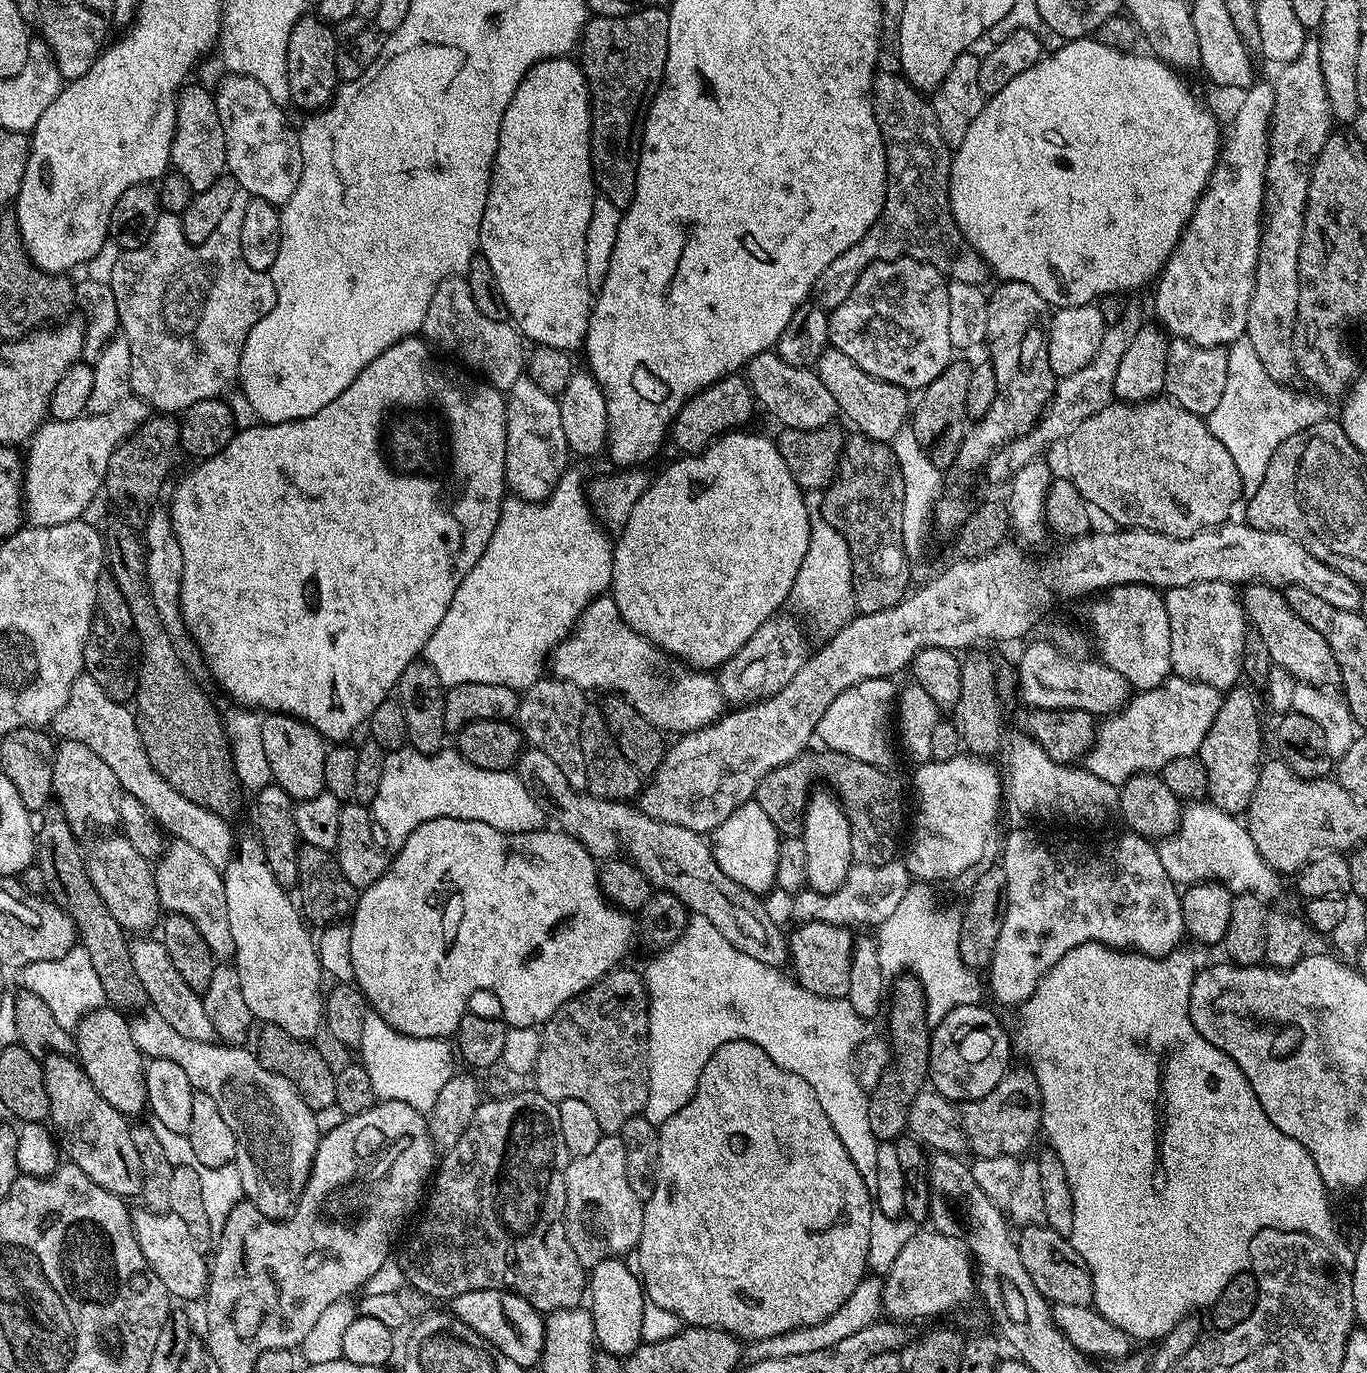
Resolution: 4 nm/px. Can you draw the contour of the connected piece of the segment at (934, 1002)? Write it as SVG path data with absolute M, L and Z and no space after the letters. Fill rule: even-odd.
M916 882L906 890L902 903L890 913L886 922L878 925L874 932L878 962L885 977L895 978L911 974L924 987L924 1005L929 1025L935 1026L958 1006L981 1003L982 980L975 971L962 962L958 954L960 916L936 908L936 900L927 883Z

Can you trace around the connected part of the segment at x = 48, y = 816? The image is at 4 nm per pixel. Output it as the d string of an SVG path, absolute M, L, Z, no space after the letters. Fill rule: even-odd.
M49 802L38 820L36 833L36 854L34 863L46 877L46 893L63 912L76 924L79 947L90 954L90 963L102 982L105 1001L117 1010L140 1010L145 1007L148 995L142 990L142 982L134 974L134 962L129 937L124 928L114 922L114 914L106 910L106 902L94 890L88 877L85 853L80 853L78 833L72 828L62 806Z

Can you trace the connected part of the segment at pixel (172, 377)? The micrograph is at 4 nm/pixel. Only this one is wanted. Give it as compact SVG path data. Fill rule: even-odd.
M238 190L234 194L234 202L230 202L230 210L222 217L220 228L214 230L214 234L205 244L190 244L184 236L183 219L175 212L161 211L158 222L154 222L154 230L150 238L140 248L129 248L121 251L118 262L114 262L114 274L112 275L112 288L114 299L118 306L118 318L120 319L119 331L130 342L130 386L132 395L148 403L149 409L160 414L180 414L184 409L194 406L194 402L203 400L215 400L221 394L227 393L233 387L234 381L240 375L240 355L244 349L246 338L250 330L276 305L276 291L271 275L267 272L250 270L242 258L242 242L240 231L242 230L242 214L246 214L246 206L250 197L247 192Z

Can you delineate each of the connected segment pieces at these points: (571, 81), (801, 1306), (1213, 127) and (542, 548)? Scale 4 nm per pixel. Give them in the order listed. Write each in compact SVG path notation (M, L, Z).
M555 56L552 60L543 60L534 65L522 78L518 90L514 90L514 98L510 98L510 106L506 106L506 114L502 114L500 133L498 134L498 150L496 163L492 173L492 185L486 198L486 210L480 223L480 252L484 260L490 262L490 270L494 270L494 278L498 278L498 290L508 307L511 323L518 329L525 341L542 348L557 348L569 354L583 349L588 319L592 313L594 293L586 282L586 226L590 226L590 210L592 201L598 193L596 183L592 181L592 104L588 101L588 83L579 63L568 56Z
M731 1040L718 1046L718 1050L714 1050L714 1054L710 1054L710 1062L706 1062L706 1066L702 1066L702 1074L698 1078L698 1090L694 1090L694 1098L690 1098L690 1102L686 1102L686 1106L682 1106L682 1110L678 1110L678 1114L666 1118L666 1122L659 1125L659 1130L660 1153L658 1154L656 1184L652 1188L651 1194L643 1201L642 1234L640 1243L634 1252L634 1256L640 1259L638 1275L644 1285L647 1299L651 1303L662 1306L662 1310L670 1310L670 1314L674 1314L685 1325L697 1328L720 1328L744 1342L747 1340L763 1342L770 1339L771 1336L784 1336L788 1332L795 1332L798 1328L814 1326L818 1322L830 1318L830 1314L834 1314L834 1310L838 1310L838 1306L842 1306L842 1302L846 1302L846 1298L850 1298L850 1294L854 1294L854 1286L858 1286L858 1282L864 1279L869 1271L868 1247L870 1246L871 1226L874 1221L874 1196L866 1186L862 1174L858 1174L858 1166L854 1166L850 1154L846 1154L846 1146L842 1146L838 1134L834 1134L834 1126L830 1126L830 1118L826 1118L826 1110L822 1110L822 1102L818 1102L818 1098L814 1098L814 1090L810 1090L810 1082L806 1082L806 1078L798 1078L798 1074L790 1074L790 1070L782 1070L782 1066L778 1066L770 1058L770 1054L766 1054L766 1050L762 1050L762 1046L754 1046L754 1042L745 1040Z
M1094 38L1069 40L1062 50L1041 55L1030 70L1022 70L1022 74L1002 86L998 94L985 99L978 118L970 122L970 130L966 130L952 154L948 197L958 230L962 230L966 242L978 250L989 269L1000 275L1001 281L1026 282L1026 286L1038 290L1053 309L1091 304L1111 292L1128 294L1131 288L1151 285L1164 271L1165 264L1178 246L1180 233L1194 214L1198 198L1206 190L1216 159L1220 156L1222 128L1216 125L1211 110L1180 77L1183 75L1151 54L1136 55L1135 51L1110 50L1110 46L1102 46L1102 42Z
M565 471L556 484L555 490L542 502L522 500L519 496L512 494L501 504L498 526L494 526L494 534L490 538L486 550L482 550L482 558L478 558L478 562L474 562L474 570L470 570L470 574L466 574L466 578L462 578L462 586L458 586L458 590L454 590L454 598L450 598L450 610L446 610L442 622L438 622L438 630L434 630L434 634L430 634L430 642L424 644L423 659L434 670L434 674L438 674L441 684L453 688L466 682L482 682L490 686L510 686L517 690L529 688L536 680L541 679L540 667L543 664L545 667L550 650L560 643L565 634L572 631L572 627L576 625L576 619L583 614L585 606L594 597L607 593L611 589L614 544L610 536L608 540L609 533L602 527L589 504L585 478L583 480L578 473L572 471Z

